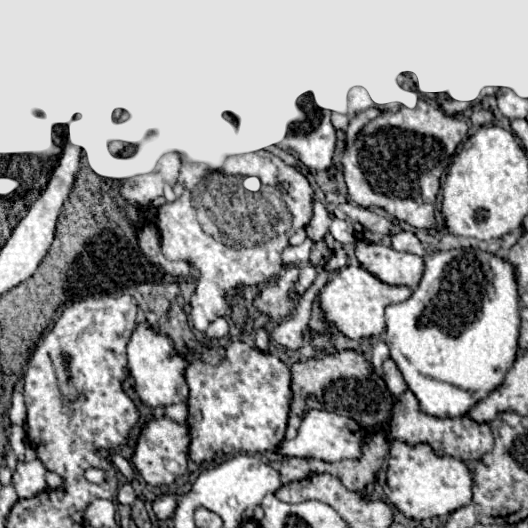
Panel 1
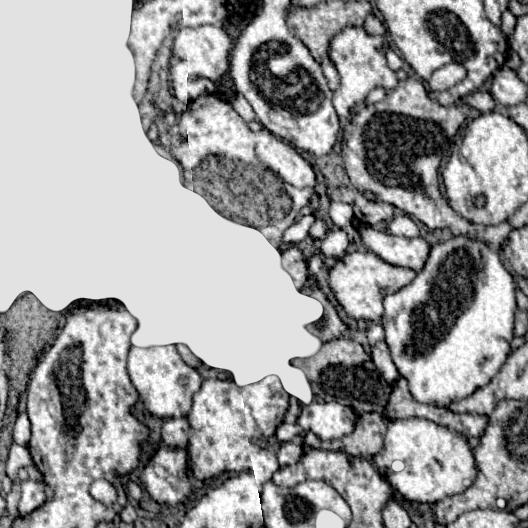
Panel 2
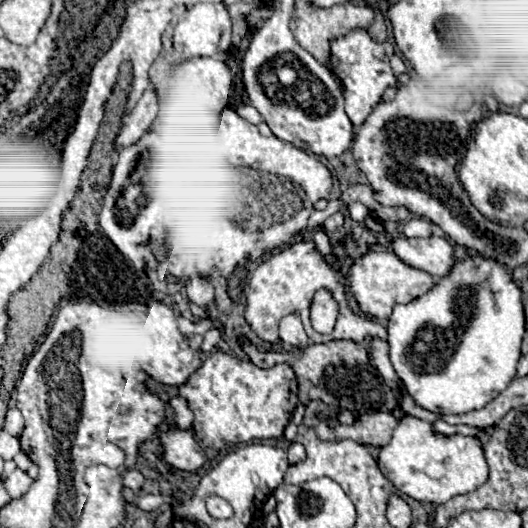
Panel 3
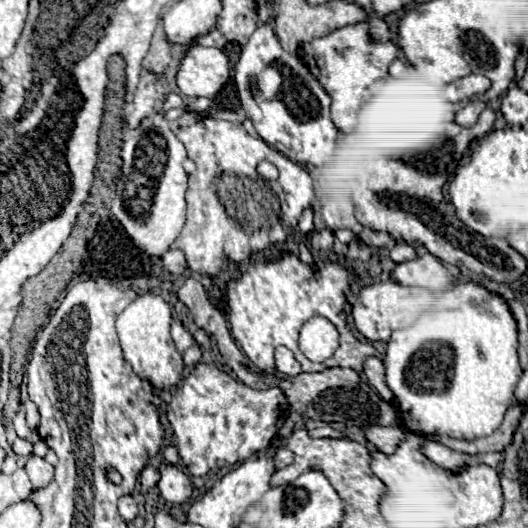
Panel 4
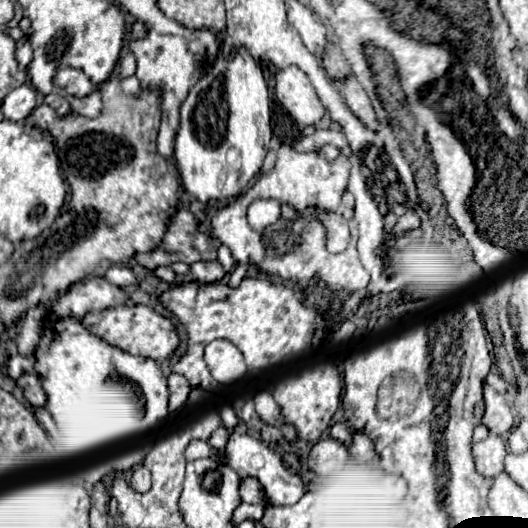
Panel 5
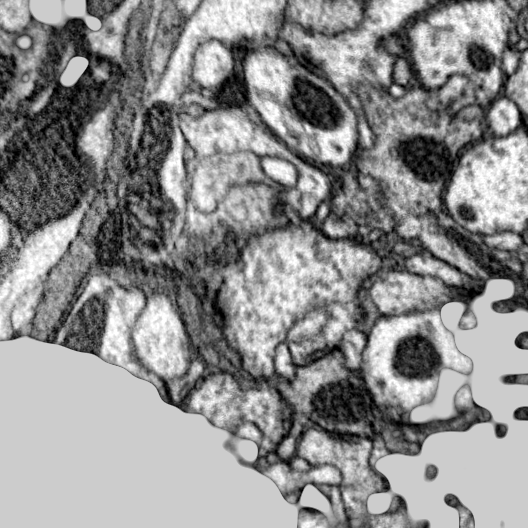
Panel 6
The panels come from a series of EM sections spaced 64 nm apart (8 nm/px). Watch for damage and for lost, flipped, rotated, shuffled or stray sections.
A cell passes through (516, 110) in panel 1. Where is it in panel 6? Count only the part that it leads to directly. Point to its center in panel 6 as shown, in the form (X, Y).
(503, 119)

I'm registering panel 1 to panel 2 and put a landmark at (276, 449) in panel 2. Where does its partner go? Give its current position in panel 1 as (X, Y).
(278, 465)

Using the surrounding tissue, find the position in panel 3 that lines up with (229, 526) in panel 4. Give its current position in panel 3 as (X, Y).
(249, 505)

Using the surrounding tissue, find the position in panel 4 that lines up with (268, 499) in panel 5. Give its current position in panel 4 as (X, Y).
(236, 524)

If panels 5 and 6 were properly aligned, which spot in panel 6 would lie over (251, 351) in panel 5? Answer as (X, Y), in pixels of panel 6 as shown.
(287, 314)

